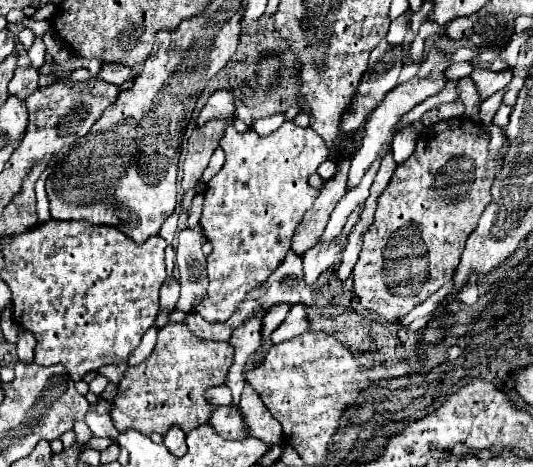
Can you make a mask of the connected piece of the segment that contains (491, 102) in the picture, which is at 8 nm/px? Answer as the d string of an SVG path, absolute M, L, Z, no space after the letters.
M508 86L502 88L502 90L498 90L498 92L492 94L488 100L482 102L482 106L480 106L480 120L482 120L484 126L490 126L490 124L492 124L492 116L496 114L498 106L502 104L502 98L504 98L506 90L508 90Z

